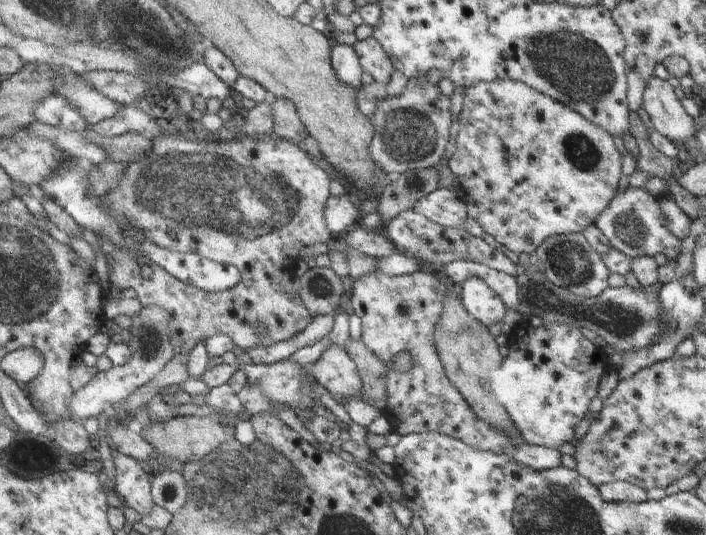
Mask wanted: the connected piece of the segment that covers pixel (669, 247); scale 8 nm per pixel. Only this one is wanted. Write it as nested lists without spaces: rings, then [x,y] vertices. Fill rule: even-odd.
[[[628,186],[623,192],[614,195],[608,209],[592,224],[605,236],[612,250],[618,251],[629,260],[639,256],[653,257],[659,254],[673,261],[680,254],[681,241],[668,232],[656,198],[649,195],[643,188]]]

